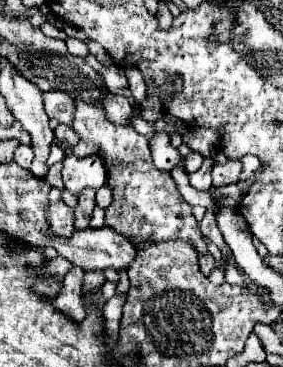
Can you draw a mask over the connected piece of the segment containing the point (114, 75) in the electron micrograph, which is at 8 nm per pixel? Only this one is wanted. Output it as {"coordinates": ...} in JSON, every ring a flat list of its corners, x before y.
{"coordinates":[[92,54,86,55,84,60,105,78,103,80,110,92,117,95,124,95,132,106,136,105,136,101,130,92,129,84,122,67,114,64,107,67,103,66]]}

